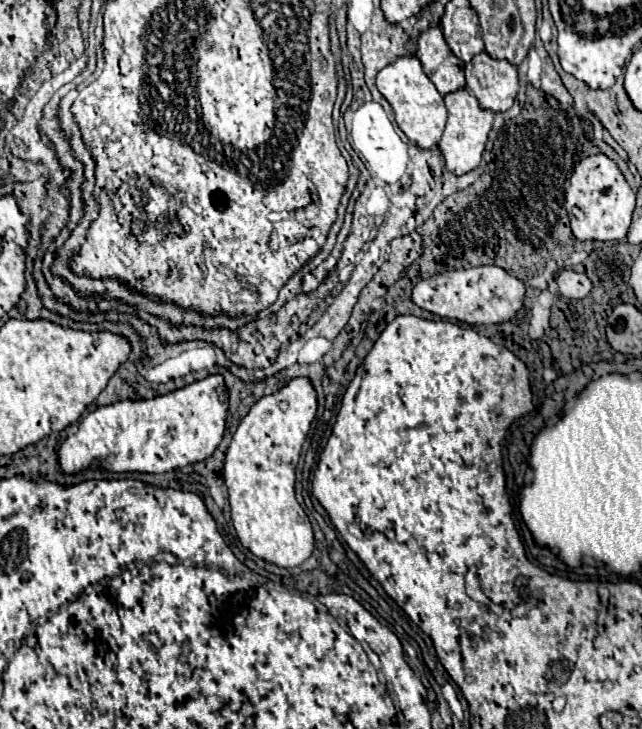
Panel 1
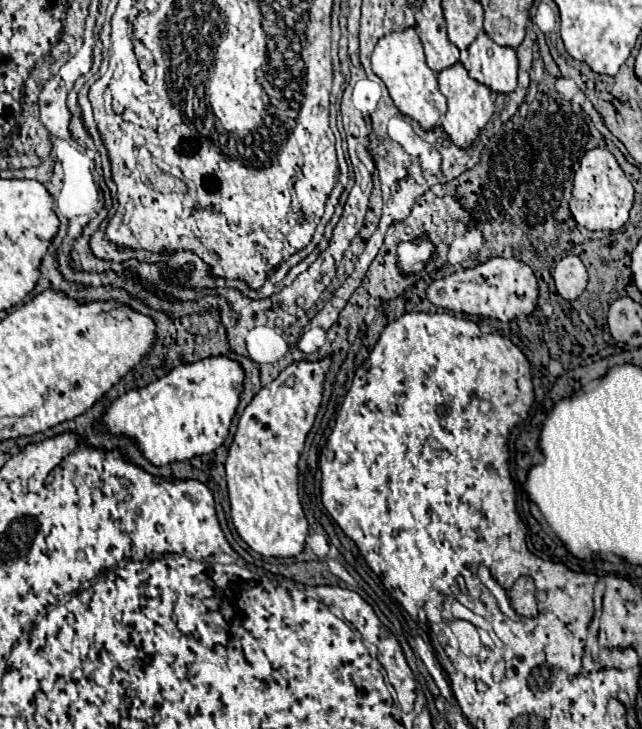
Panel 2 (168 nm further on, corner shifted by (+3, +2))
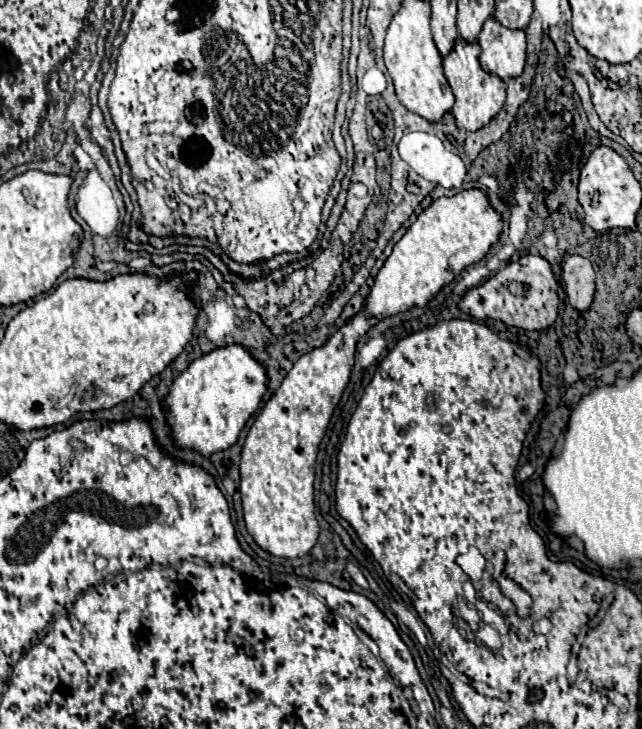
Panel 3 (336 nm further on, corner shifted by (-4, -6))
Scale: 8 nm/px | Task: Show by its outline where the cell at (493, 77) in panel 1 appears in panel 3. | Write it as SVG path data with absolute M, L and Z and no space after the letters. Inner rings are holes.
M490 16L478 36L482 46L482 64L488 72L496 72L502 80L522 74L526 62L526 34L524 30L512 30L502 26Z

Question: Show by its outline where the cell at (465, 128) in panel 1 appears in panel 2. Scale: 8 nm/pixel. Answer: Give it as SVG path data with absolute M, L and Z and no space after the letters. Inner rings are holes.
M457 62L453 68L447 68L437 78L439 78L439 90L447 98L447 104L449 104L447 114L443 116L441 128L447 132L447 136L451 138L451 142L457 148L469 148L469 146L473 146L479 132L485 128L485 124L493 116L493 94L489 92L489 88L485 88L483 84L477 84L473 78L469 78L469 74L465 72L461 62Z

